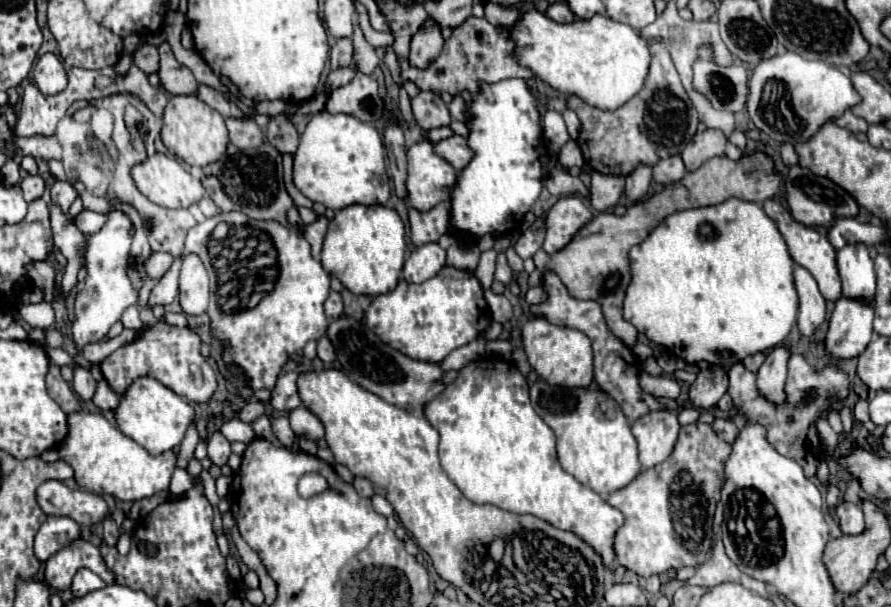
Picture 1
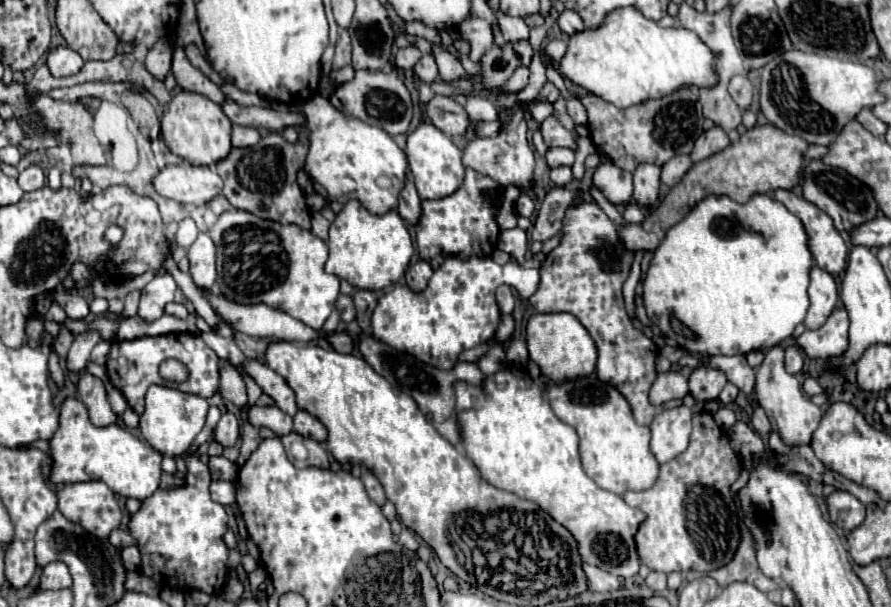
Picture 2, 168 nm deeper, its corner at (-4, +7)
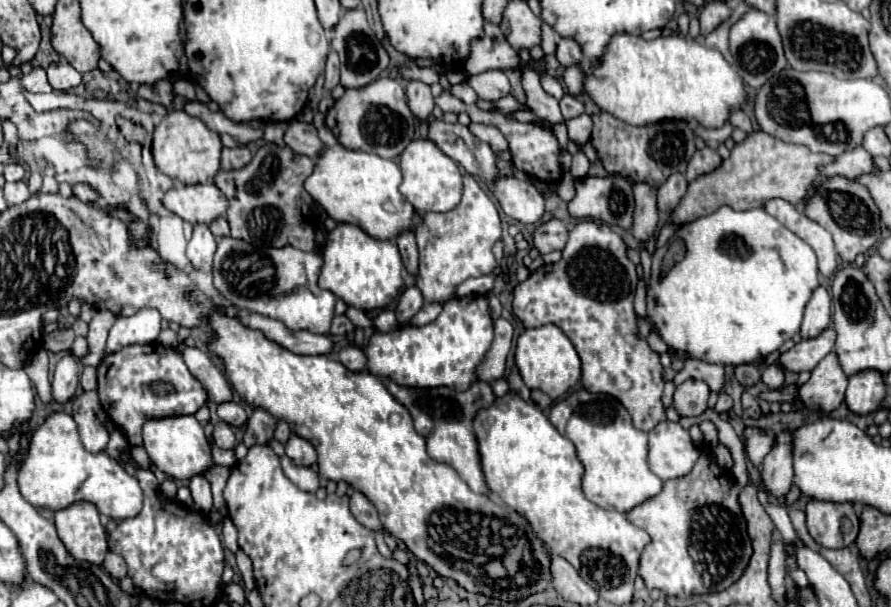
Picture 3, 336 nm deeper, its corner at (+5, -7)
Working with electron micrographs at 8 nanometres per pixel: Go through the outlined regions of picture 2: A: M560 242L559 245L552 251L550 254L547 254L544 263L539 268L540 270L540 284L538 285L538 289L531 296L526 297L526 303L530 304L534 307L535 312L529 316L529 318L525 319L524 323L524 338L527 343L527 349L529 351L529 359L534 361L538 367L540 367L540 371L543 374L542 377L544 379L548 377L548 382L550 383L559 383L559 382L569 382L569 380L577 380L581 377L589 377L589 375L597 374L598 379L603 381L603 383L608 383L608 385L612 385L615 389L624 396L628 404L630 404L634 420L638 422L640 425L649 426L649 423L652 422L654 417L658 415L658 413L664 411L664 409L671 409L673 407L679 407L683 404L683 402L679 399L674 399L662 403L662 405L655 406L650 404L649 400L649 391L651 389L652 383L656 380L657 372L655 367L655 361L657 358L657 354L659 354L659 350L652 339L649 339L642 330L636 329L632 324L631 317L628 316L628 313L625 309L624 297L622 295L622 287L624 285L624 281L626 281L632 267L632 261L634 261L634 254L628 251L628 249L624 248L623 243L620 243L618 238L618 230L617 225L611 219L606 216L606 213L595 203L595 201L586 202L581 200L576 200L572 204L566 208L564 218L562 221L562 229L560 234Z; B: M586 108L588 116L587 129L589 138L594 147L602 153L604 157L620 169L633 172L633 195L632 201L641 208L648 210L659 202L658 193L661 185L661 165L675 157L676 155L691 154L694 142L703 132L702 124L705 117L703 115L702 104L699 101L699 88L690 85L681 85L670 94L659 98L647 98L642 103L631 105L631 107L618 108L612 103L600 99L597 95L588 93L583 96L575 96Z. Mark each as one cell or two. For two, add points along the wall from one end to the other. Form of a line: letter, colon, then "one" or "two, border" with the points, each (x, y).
A: two, border (535, 312), (564, 311), (570, 312), (577, 319), (595, 343), (597, 349), (595, 373)
B: two, border (660, 166), (652, 162), (642, 162), (633, 172)

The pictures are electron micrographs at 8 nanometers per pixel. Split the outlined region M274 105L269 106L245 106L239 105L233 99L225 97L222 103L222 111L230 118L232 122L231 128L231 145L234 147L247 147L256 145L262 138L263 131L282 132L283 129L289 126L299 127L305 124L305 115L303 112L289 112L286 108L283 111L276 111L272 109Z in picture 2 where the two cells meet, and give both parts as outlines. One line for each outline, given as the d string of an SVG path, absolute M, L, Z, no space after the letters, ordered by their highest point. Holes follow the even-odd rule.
M225 97L222 103L222 111L230 118L232 124L255 127L264 132L282 132L286 127L305 124L303 112L289 112L286 108L276 111L273 107L276 106L239 105L228 97Z
M233 124L231 128L231 145L234 147L247 147L256 145L262 138L263 131L255 127Z

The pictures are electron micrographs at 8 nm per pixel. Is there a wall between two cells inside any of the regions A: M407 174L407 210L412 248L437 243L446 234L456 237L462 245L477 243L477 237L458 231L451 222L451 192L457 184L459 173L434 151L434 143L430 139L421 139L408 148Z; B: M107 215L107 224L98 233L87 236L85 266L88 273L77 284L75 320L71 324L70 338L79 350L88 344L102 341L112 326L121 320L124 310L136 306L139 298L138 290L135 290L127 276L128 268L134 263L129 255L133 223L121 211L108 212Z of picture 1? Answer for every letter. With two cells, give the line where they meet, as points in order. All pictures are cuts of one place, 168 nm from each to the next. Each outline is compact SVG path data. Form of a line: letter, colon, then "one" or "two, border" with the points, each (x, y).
A: two, border (450, 199), (443, 199), (425, 211), (420, 211), (411, 204), (407, 204)
B: one

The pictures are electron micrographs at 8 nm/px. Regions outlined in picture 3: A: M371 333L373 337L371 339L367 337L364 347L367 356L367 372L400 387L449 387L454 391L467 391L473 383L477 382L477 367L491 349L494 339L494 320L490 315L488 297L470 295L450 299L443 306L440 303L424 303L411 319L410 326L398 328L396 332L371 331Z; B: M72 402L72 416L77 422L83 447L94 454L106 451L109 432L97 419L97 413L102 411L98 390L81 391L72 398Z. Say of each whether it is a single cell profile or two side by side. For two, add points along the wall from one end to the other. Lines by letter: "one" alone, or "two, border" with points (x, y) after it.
A: two, border (442, 306), (431, 322), (422, 326), (410, 326)
B: one

